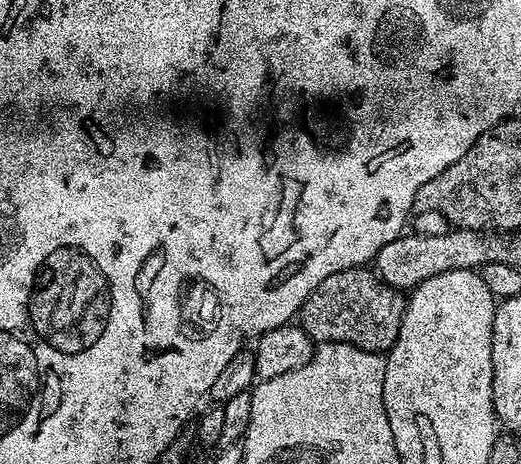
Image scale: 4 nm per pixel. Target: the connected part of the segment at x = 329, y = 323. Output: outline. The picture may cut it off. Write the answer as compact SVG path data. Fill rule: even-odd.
M372 268L348 269L327 275L327 279L307 295L301 305L299 324L314 343L347 343L363 351L385 355L397 342L405 302L402 290L392 289Z

